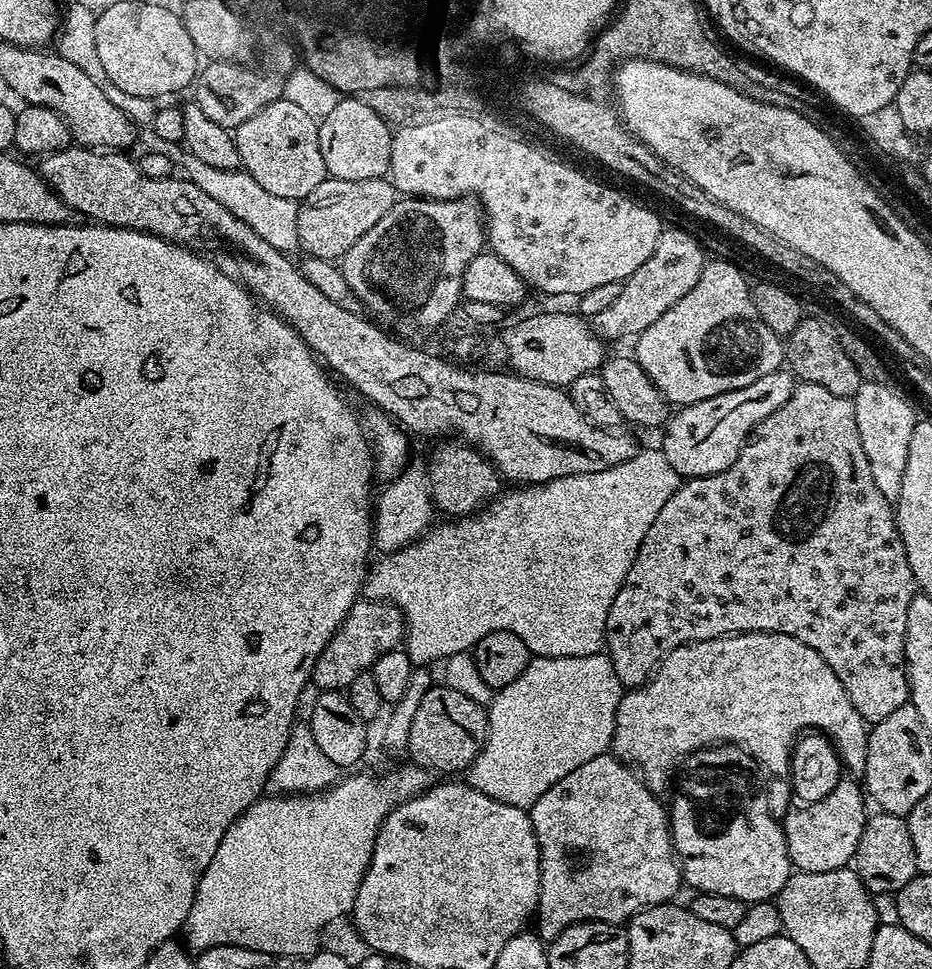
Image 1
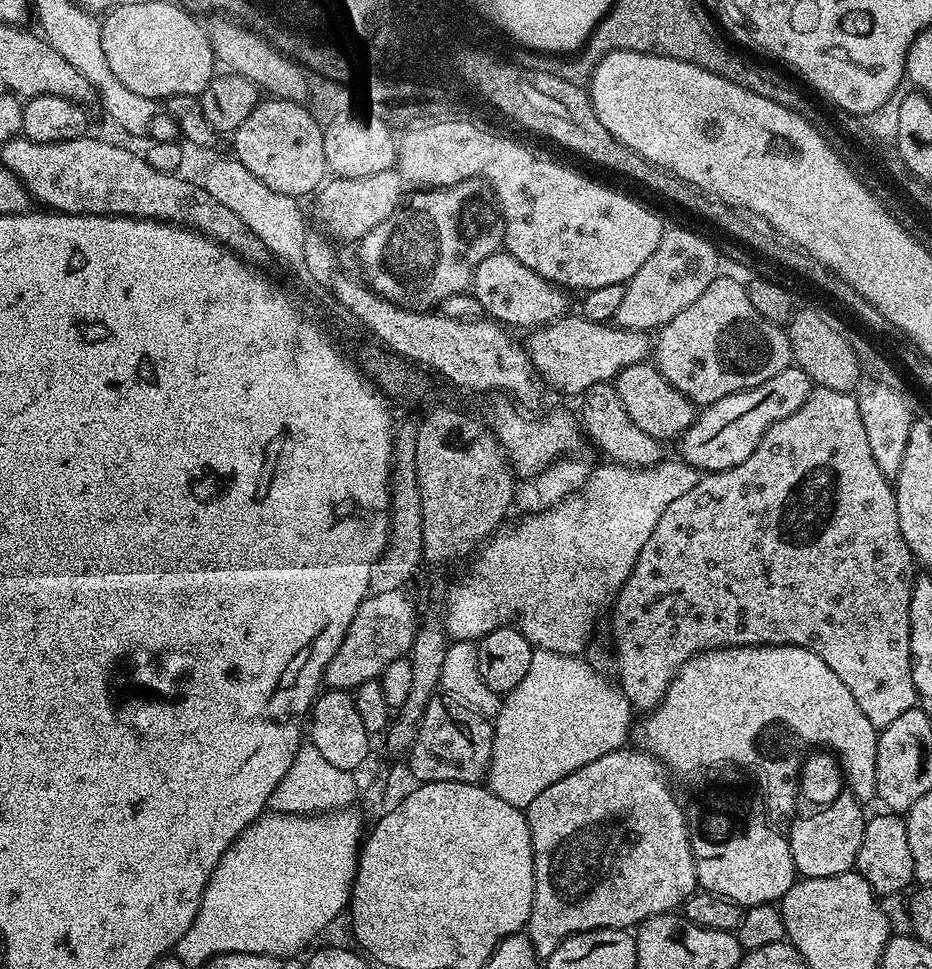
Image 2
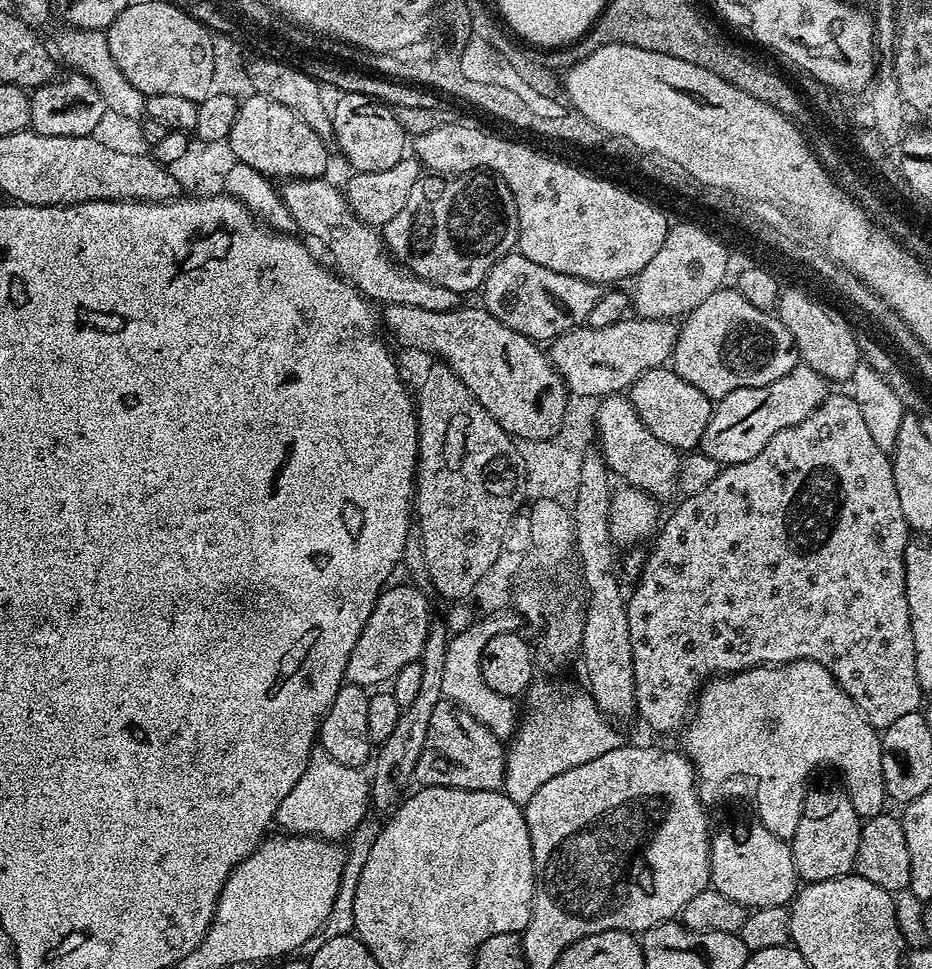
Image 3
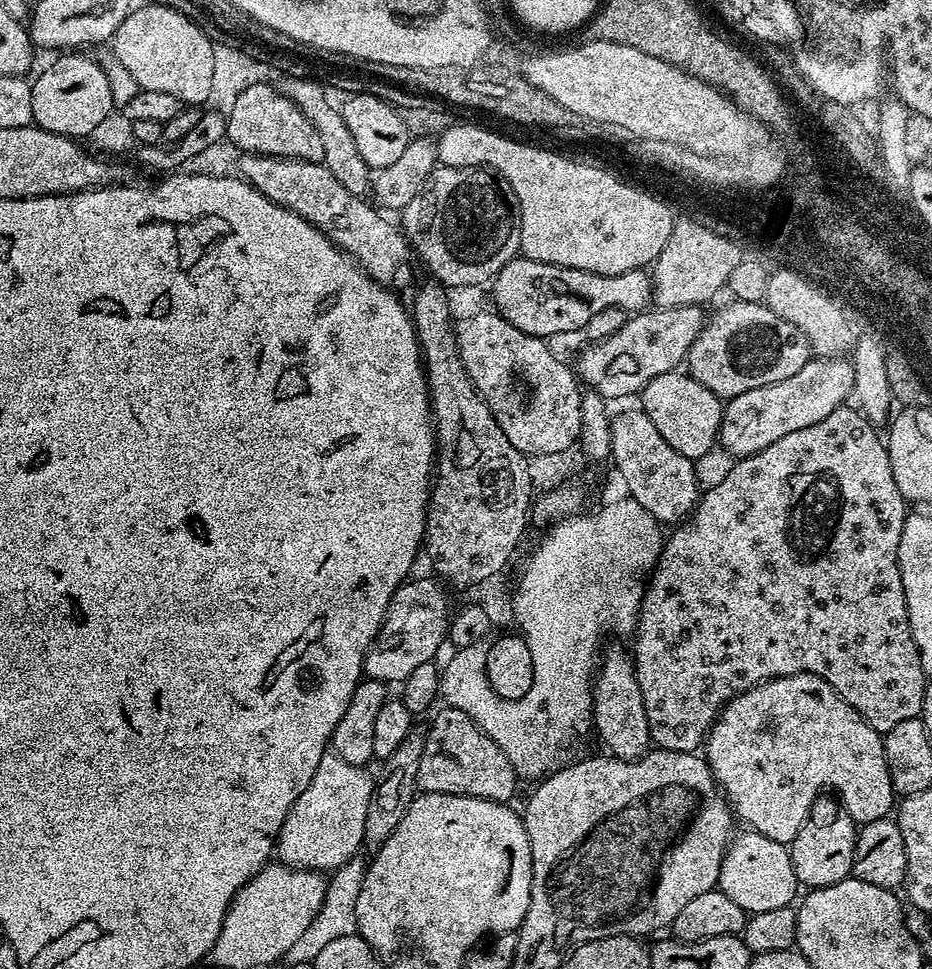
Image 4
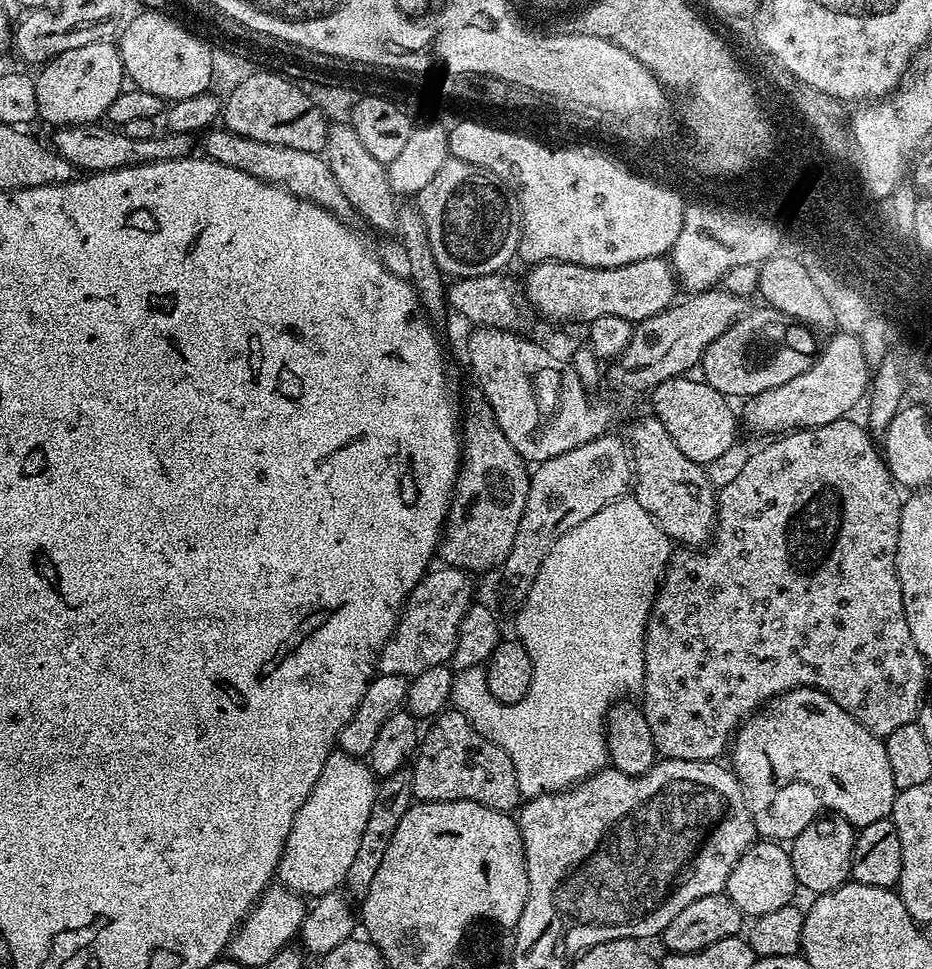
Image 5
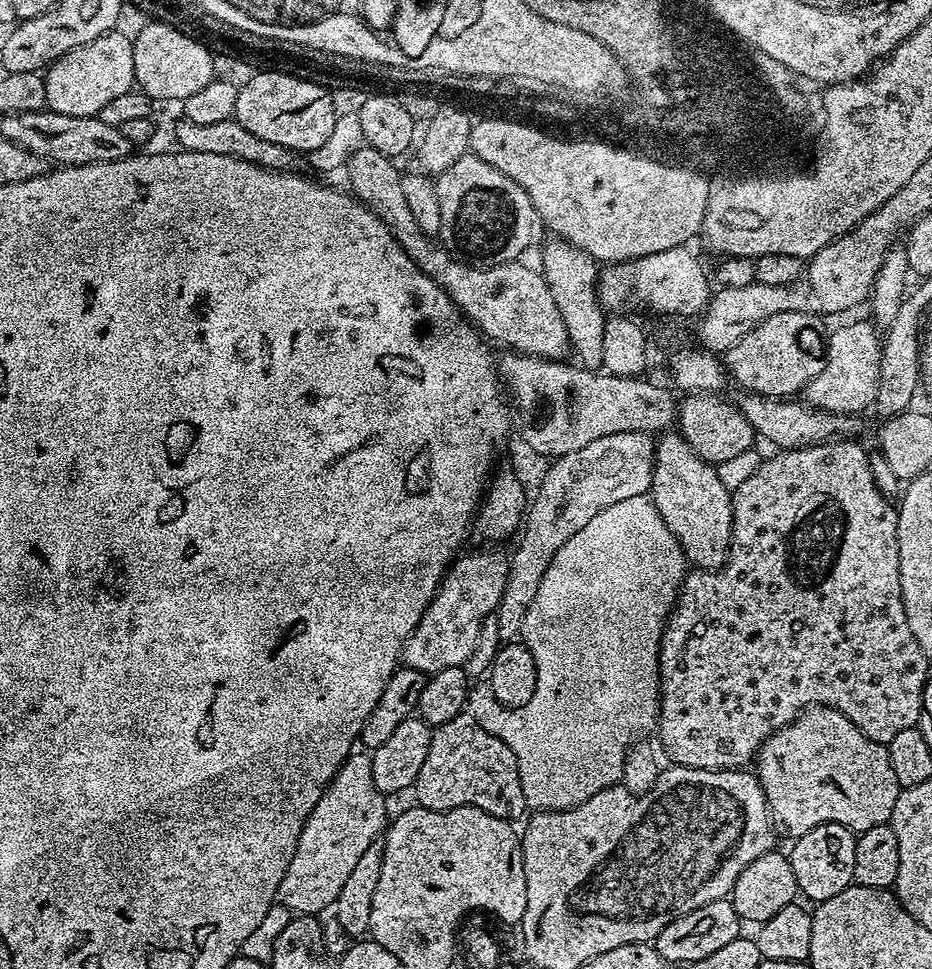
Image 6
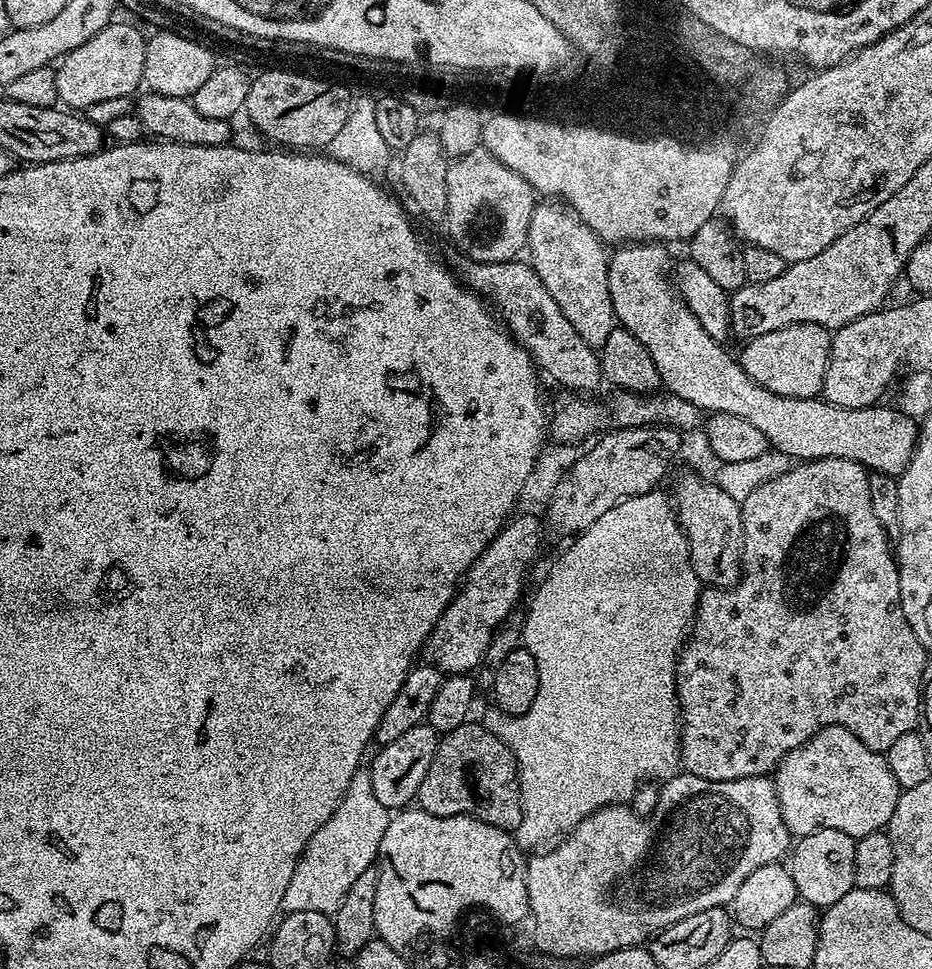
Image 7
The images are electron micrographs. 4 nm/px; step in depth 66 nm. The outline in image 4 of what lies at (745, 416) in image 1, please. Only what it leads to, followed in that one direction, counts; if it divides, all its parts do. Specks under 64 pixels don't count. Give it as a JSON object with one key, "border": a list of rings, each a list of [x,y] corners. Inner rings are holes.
{"border":[[[810,358],[798,374],[786,378],[782,382],[774,382],[770,386],[758,386],[754,390],[746,390],[746,394],[731,397],[723,405],[718,444],[734,458],[749,456],[758,450],[766,450],[770,442],[778,442],[778,438],[786,438],[786,434],[794,434],[794,430],[803,430],[806,426],[814,426],[814,422],[822,422],[822,418],[834,414],[834,410],[845,407],[846,398],[853,395],[855,386],[854,366],[848,358]]]}

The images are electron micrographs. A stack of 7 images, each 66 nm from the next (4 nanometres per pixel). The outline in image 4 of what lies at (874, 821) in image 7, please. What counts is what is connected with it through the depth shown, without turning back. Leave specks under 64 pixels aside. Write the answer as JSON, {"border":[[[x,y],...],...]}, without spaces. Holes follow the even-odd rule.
{"border":[[[809,672],[779,676],[773,680],[763,680],[761,684],[756,684],[753,688],[747,688],[746,691],[739,692],[729,704],[725,704],[724,709],[716,717],[715,722],[712,724],[712,731],[709,732],[707,741],[703,745],[702,752],[710,766],[712,777],[716,779],[725,797],[730,801],[735,815],[739,819],[741,816],[752,827],[749,829],[755,835],[765,836],[785,846],[791,845],[793,838],[798,834],[798,830],[802,830],[802,826],[812,814],[812,808],[821,799],[820,791],[823,788],[833,788],[834,791],[840,792],[841,798],[839,797],[839,799],[842,801],[844,811],[852,816],[852,819],[856,821],[857,825],[869,824],[875,820],[885,819],[894,808],[894,793],[892,783],[890,782],[890,770],[886,766],[886,758],[884,757],[883,735],[872,729],[860,717],[858,710],[854,710],[854,706],[846,703],[834,690],[834,686],[830,686],[830,682],[826,682],[822,678],[818,678]]]}

